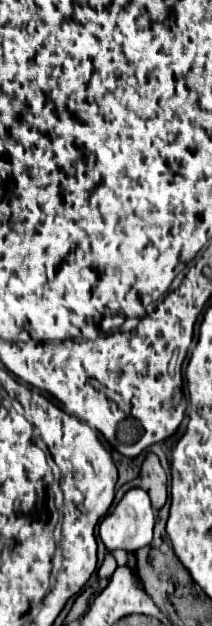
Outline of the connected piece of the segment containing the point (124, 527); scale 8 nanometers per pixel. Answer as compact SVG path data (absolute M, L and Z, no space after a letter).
M128 490L124 494L124 498L114 506L112 514L108 514L102 524L100 524L100 538L106 546L106 550L128 550L128 552L134 552L142 546L146 546L148 542L152 542L152 528L154 528L154 510L152 510L152 504L150 504L150 498L144 490Z

